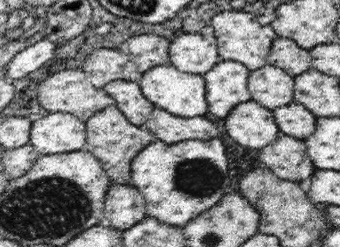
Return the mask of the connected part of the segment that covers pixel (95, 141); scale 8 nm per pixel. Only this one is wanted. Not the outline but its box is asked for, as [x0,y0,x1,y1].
[81,105,157,185]

